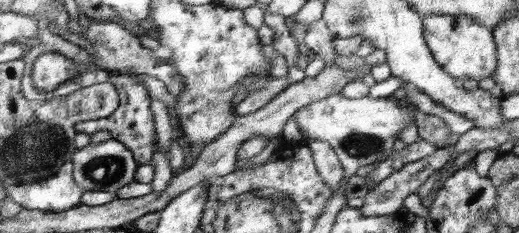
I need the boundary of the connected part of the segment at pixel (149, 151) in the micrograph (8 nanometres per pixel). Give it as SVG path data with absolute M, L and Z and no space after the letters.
M119 75L117 81L113 81L113 83L118 89L118 109L115 109L115 112L109 117L91 122L81 122L76 125L75 129L79 133L87 133L87 135L93 135L99 131L109 131L113 139L120 141L132 151L135 161L139 165L150 163L151 157L154 155L153 147L155 147L155 121L153 121L151 112L149 91L145 89L143 83L137 83L137 77L131 77L131 75Z

